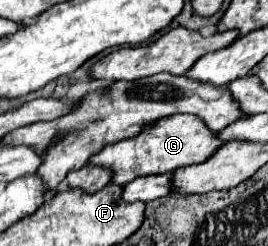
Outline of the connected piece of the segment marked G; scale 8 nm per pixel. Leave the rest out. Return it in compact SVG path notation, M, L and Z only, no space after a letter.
M173 115L167 119L161 119L155 127L143 131L141 135L133 139L125 139L113 145L105 145L99 153L95 153L89 163L93 165L105 165L113 169L113 183L125 185L141 175L159 175L159 173L173 173L179 167L187 167L193 163L203 163L221 147L221 139L217 139L217 133L209 131L205 123L201 123L195 115Z

